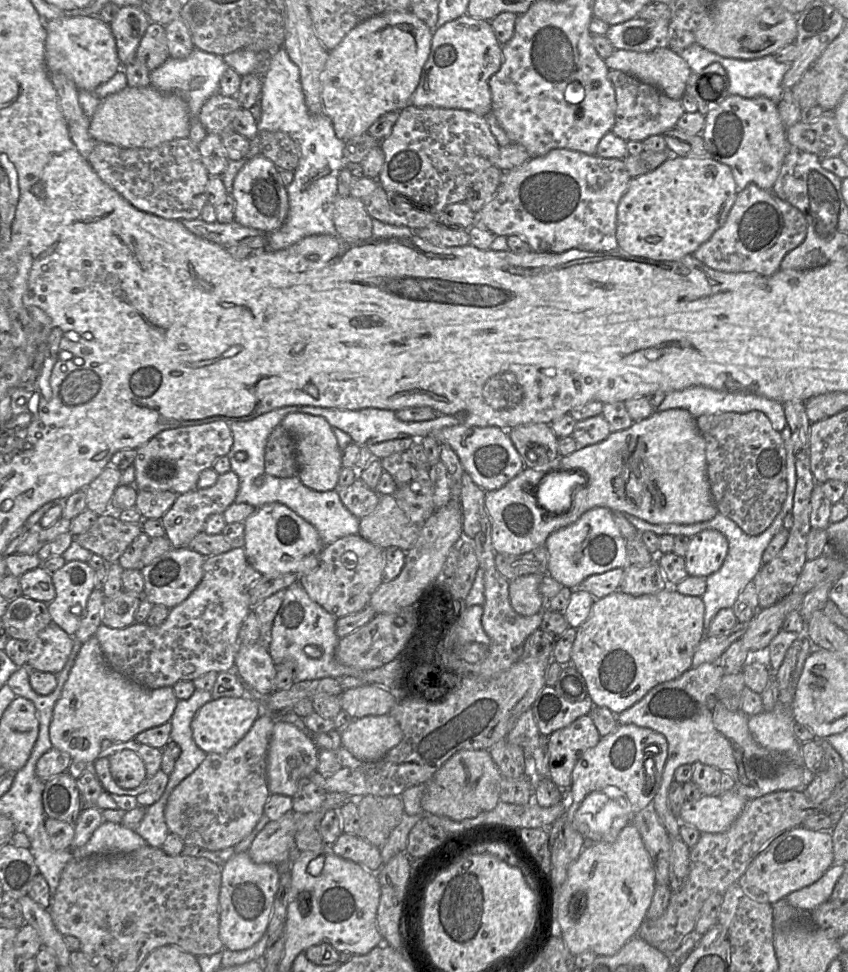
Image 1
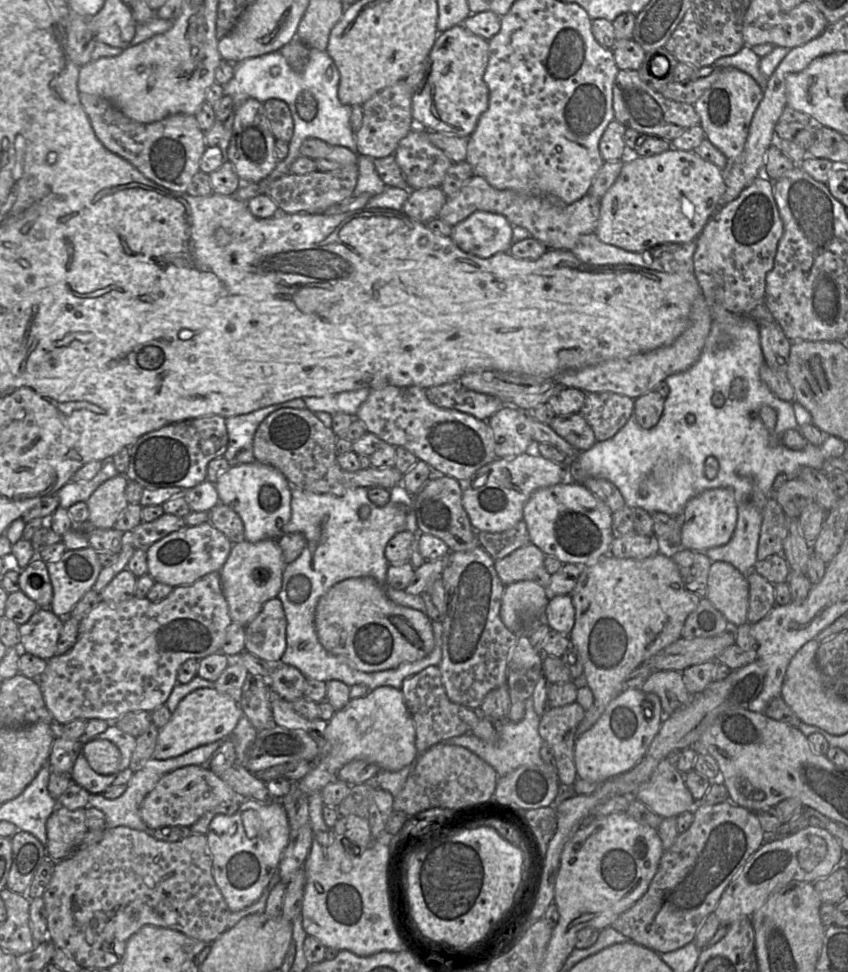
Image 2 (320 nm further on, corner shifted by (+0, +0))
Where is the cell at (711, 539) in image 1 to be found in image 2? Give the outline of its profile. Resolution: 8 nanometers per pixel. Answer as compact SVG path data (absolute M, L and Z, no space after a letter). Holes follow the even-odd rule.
M730 488L706 490L691 498L679 517L680 547L697 552L725 545L736 527L737 506L734 492Z

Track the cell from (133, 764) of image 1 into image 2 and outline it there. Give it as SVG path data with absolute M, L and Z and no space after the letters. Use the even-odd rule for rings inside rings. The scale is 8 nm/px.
M90 739L82 745L81 753L90 767L100 775L117 773L121 762L121 752L111 741Z

